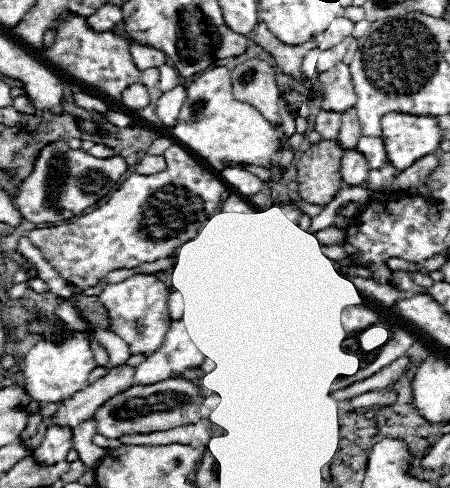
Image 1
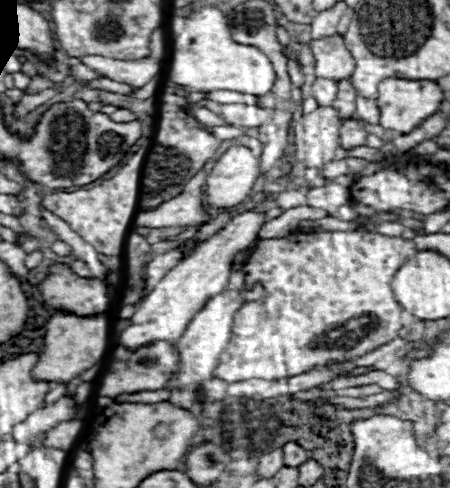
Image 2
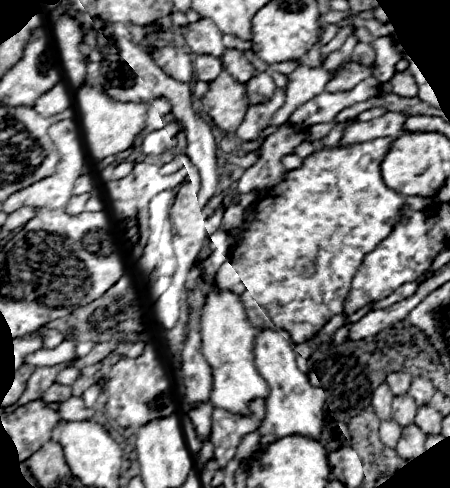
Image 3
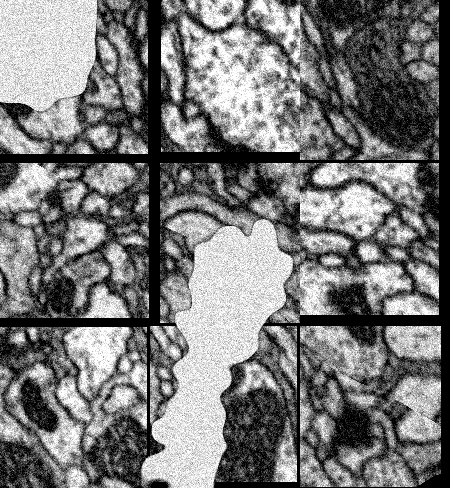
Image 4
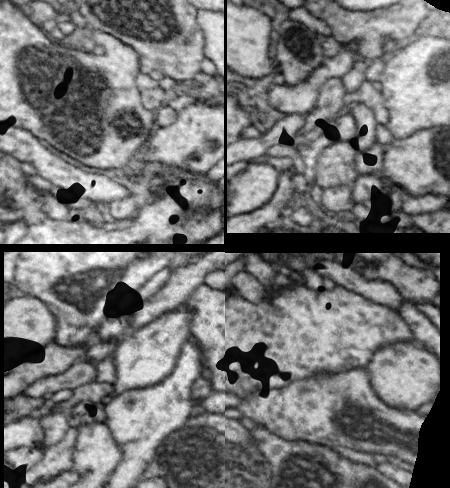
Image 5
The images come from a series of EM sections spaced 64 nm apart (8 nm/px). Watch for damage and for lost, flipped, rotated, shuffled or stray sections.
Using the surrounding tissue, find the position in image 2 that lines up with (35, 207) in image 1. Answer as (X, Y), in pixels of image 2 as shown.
(51, 170)

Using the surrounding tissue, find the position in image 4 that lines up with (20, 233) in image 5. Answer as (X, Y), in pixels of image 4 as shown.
(371, 397)

